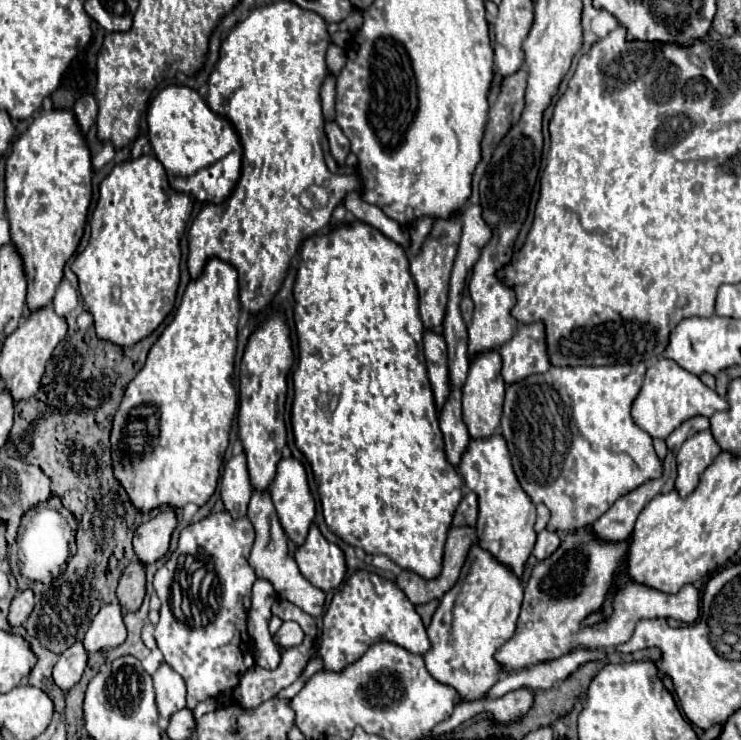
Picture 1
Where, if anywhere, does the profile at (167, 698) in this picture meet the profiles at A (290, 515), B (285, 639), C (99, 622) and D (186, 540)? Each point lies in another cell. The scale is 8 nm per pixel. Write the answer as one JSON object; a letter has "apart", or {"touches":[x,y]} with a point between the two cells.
{"A":"apart","B":"apart","C":"apart","D":{"touches":[180,677]}}

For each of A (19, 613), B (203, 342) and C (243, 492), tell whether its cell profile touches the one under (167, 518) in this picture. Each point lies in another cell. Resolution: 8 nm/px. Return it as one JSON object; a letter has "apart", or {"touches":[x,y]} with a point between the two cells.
{"A":"apart","B":{"touches":[164,507]},"C":"apart"}

